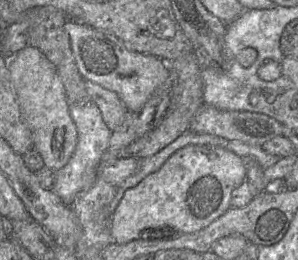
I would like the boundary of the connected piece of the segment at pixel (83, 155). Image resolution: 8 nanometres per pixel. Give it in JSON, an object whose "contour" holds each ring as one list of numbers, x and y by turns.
{"contour":[[93,102,82,105,69,105,69,112,77,131,77,145,67,164,54,172,54,184,51,190,66,205,72,206,75,199,90,189,96,181,95,167,101,156,109,148,112,130,105,124,99,108]]}

